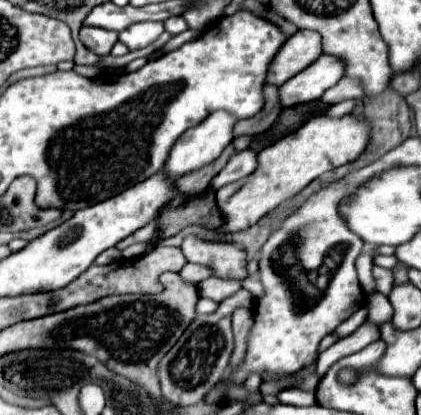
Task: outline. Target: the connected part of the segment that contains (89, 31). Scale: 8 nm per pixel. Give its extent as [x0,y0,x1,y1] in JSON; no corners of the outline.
[80,27,118,55]

